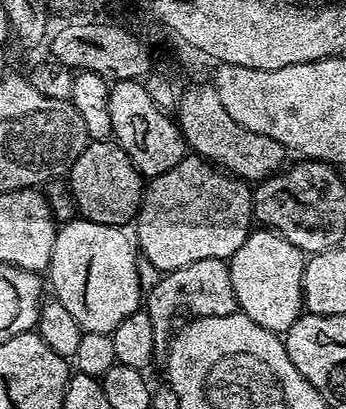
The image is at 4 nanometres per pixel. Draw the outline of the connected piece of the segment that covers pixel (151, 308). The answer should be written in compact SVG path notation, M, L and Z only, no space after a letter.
M207 259L206 261L194 261L194 265L186 265L177 271L169 271L163 276L161 283L152 287L152 292L146 295L146 310L150 321L154 321L154 333L157 337L164 335L164 303L168 307L181 307L189 311L189 316L210 315L212 317L226 317L237 314L238 308L234 297L234 285L230 285L230 269L227 262L222 259Z

